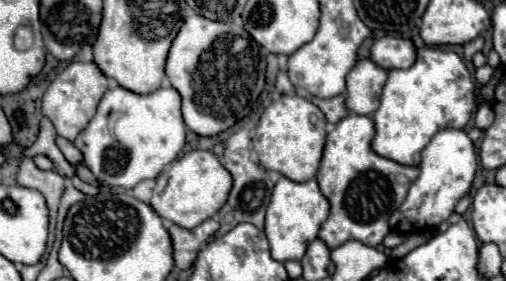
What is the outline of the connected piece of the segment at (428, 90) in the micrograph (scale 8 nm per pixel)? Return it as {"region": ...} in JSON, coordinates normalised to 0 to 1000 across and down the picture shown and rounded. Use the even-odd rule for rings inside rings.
{"region":[[[830,171],[826,214],[818,235],[810,235],[806,249],[767,249],[767,285],[755,320],[751,384],[739,399],[743,484],[735,498],[735,534],[767,569],[779,569],[802,591],[826,591],[830,548],[842,527],[842,512],[854,498],[854,484],[877,456],[909,456],[909,463],[921,456],[937,391],[941,391],[937,292],[917,214],[893,178]]]}

